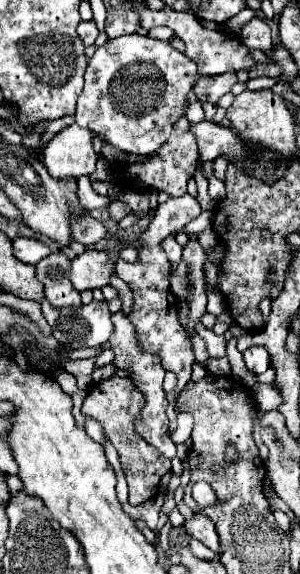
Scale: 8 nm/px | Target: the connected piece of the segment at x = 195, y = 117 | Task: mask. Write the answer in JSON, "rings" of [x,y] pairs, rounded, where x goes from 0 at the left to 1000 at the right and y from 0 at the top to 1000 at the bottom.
{"rings":[[[643,162],[630,166],[630,190],[623,190],[617,204],[630,207],[630,214],[663,214],[663,211],[683,207],[683,197],[670,190],[670,176]]]}

